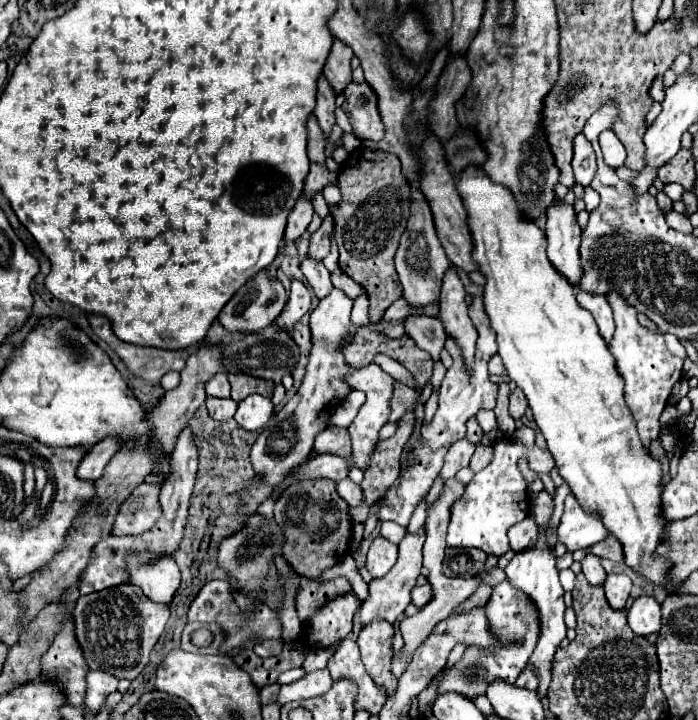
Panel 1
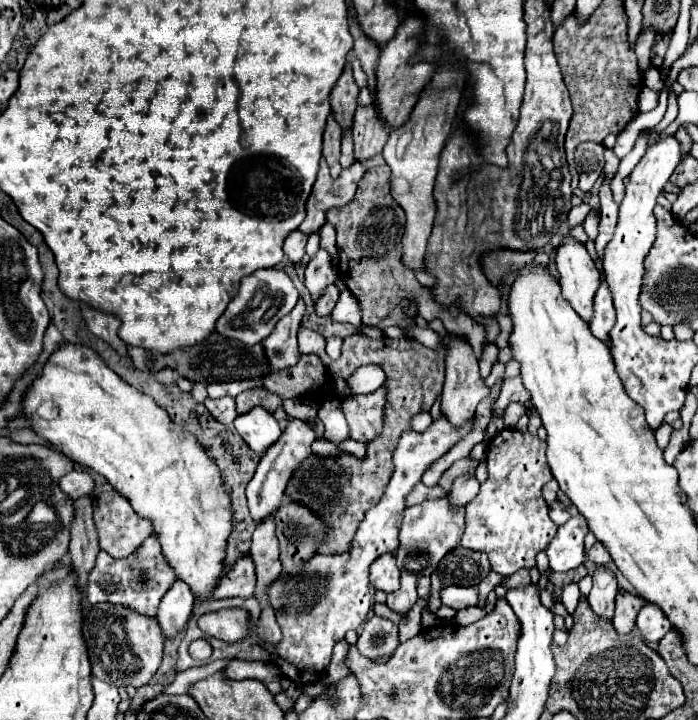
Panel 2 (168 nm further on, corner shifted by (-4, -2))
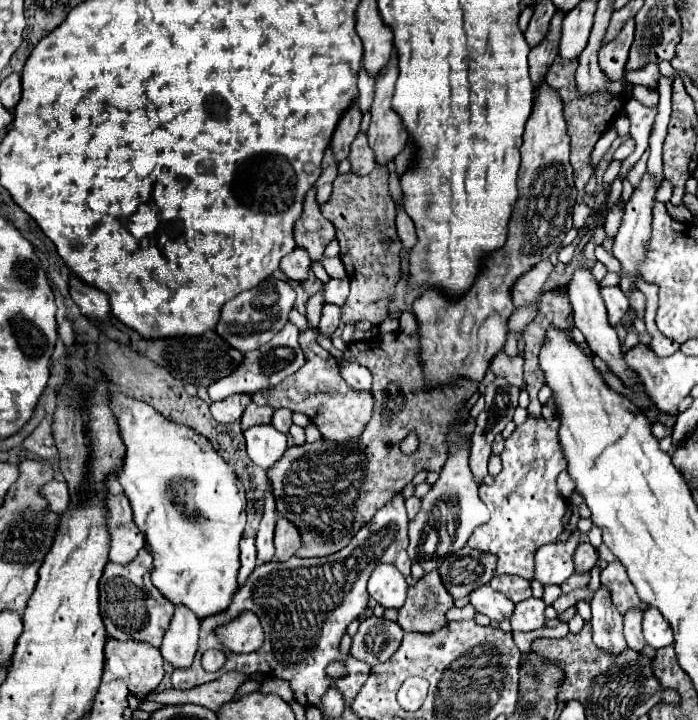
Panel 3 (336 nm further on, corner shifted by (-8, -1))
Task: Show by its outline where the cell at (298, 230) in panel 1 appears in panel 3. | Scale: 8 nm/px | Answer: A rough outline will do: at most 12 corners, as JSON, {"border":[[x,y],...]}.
{"border":[[296,247],[280,261],[292,281],[306,281],[310,259]]}

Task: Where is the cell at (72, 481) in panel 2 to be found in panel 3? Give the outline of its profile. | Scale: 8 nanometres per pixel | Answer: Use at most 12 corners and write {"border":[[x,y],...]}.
{"border":[[48,481],[40,497],[52,513],[64,513],[70,503],[64,481]]}

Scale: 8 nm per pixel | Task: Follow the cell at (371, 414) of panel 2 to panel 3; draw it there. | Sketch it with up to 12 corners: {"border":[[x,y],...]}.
{"border":[[322,293],[306,301],[306,363],[252,401],[304,413],[324,439],[360,435],[370,391],[350,389],[318,345]]}

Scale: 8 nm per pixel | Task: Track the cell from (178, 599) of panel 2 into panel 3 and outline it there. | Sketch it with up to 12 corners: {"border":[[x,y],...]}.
{"border":[[176,611],[162,641],[162,657],[188,669],[198,651],[200,621]]}

